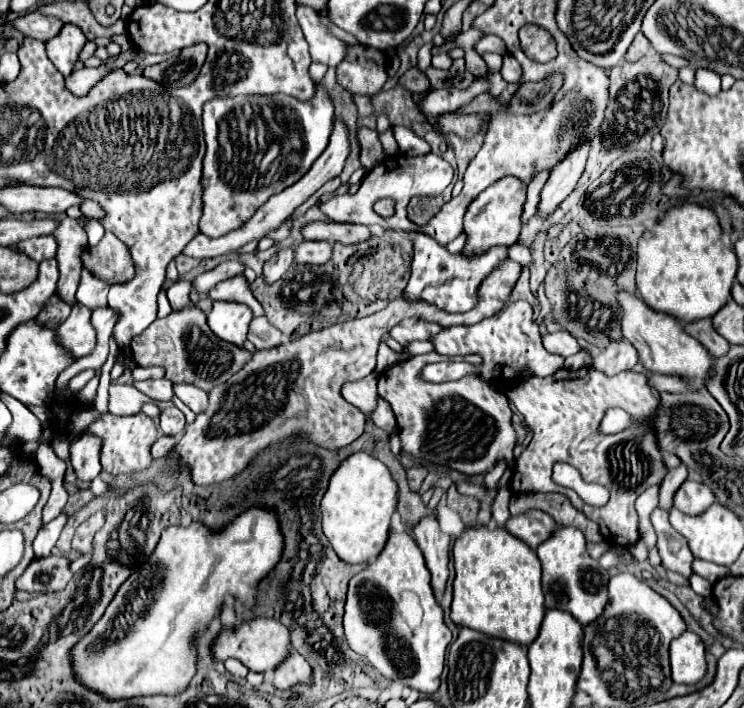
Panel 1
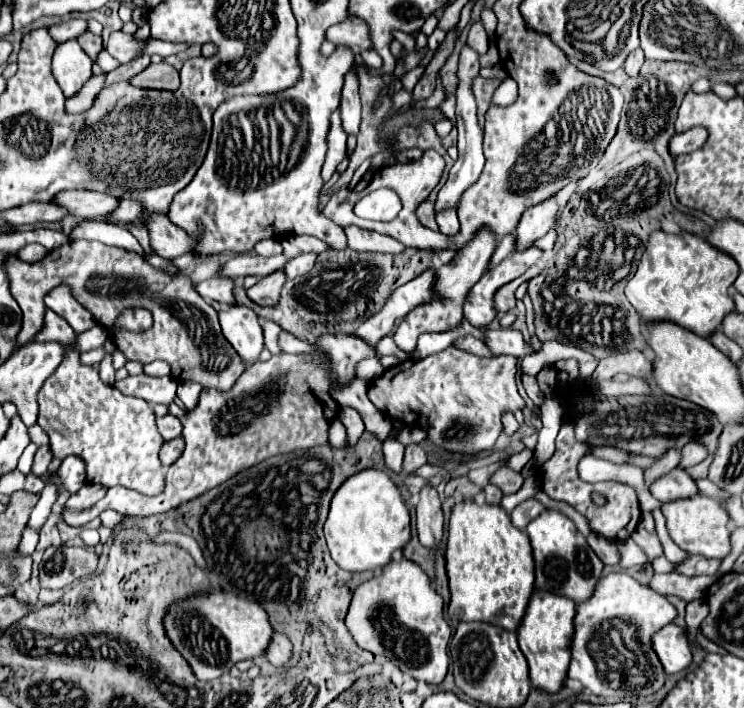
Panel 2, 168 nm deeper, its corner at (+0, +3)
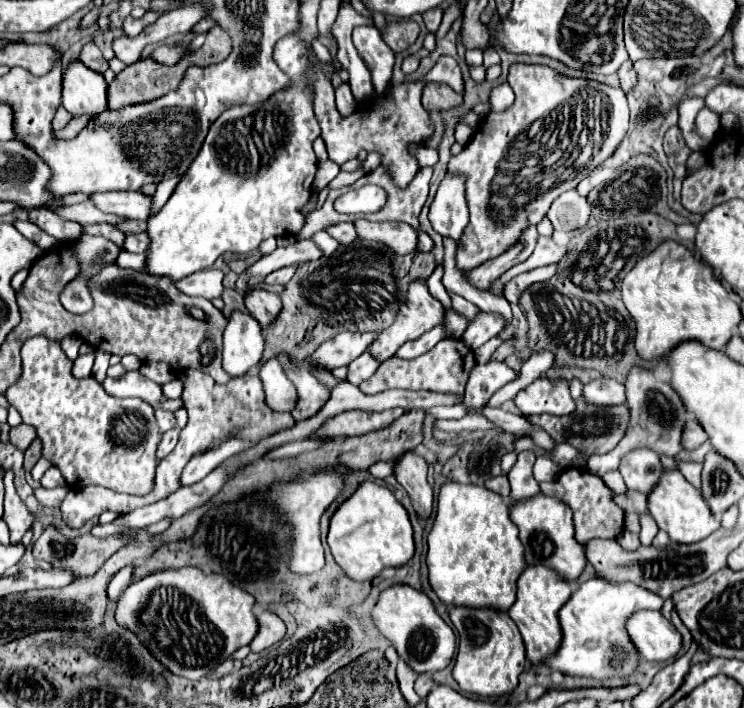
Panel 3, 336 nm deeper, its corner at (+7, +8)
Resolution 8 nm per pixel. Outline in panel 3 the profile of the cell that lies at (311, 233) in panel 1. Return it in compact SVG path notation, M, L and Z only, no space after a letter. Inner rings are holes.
M356 220L354 222L356 234L360 240L374 240L382 242L392 248L396 254L408 254L416 250L416 230L402 222L368 222Z

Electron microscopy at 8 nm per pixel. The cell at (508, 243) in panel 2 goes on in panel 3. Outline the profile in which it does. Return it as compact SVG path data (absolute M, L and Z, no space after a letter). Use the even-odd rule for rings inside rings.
M450 308L448 314L446 314L446 334L444 334L444 338L460 340L462 334L466 332L466 328L468 328L468 320L466 320L466 316L462 316L458 310Z

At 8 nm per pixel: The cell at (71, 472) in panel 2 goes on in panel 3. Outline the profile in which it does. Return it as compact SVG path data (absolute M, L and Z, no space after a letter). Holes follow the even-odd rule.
M52 464L52 466L46 470L46 474L44 474L44 478L40 480L40 484L42 484L44 488L58 488L58 486L64 486L66 480L64 480L60 468L56 468L56 466Z

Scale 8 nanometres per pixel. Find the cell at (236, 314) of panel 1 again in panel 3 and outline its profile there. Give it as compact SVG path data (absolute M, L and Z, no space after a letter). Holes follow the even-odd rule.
M234 310L224 330L224 370L230 376L242 376L260 362L262 348L264 336L256 318Z

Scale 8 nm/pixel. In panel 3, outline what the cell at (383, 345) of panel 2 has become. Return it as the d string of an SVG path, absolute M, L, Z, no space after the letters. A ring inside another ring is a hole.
M366 350L364 354L360 354L360 356L348 366L350 370L348 370L346 380L358 386L360 382L368 380L368 378L378 370L378 366L380 366L380 362L376 362L376 358Z

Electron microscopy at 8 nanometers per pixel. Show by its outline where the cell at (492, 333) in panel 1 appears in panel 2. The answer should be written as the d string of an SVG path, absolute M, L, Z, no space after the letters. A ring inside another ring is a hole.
M515 327L509 329L485 329L487 333L487 345L493 353L497 355L513 355L513 357L521 357L521 355L531 355L533 349L531 345L527 345L523 341L521 331L517 331Z

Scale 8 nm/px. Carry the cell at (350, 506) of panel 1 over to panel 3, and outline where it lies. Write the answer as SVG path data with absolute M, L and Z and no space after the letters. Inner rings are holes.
M366 480L332 514L328 546L336 564L346 572L346 576L358 582L372 580L380 574L384 566L398 568L414 556L414 540L408 512L386 486Z

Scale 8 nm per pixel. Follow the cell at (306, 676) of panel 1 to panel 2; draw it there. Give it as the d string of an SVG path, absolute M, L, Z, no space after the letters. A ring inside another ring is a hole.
M275 633L269 647L265 649L265 657L275 667L285 667L291 657L291 641L285 633Z

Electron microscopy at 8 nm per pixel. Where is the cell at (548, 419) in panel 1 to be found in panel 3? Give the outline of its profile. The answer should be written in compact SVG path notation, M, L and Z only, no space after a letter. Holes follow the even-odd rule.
M566 470L560 474L558 480L542 482L540 490L546 496L556 496L564 500L572 508L576 538L580 540L580 544L586 544L592 538L616 538L622 534L624 512L614 502L614 492L606 484L598 484L598 476L590 472L580 472L580 470Z

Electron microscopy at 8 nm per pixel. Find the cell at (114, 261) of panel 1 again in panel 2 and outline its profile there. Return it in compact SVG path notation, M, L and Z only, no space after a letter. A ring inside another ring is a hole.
M67 241L65 245L49 251L45 259L37 263L25 263L17 257L9 257L7 273L11 281L11 295L23 311L23 327L17 335L15 351L33 341L43 327L43 297L53 287L67 285L75 301L79 301L79 305L109 331L125 309L141 307L153 315L153 327L147 331L111 331L115 347L127 357L127 361L151 363L161 359L171 365L171 377L175 381L195 381L219 391L231 389L245 371L245 365L239 357L235 357L235 349L231 349L231 343L221 333L217 311L199 293L195 293L191 279L183 273L171 275L155 269L133 251L107 247L99 241Z

